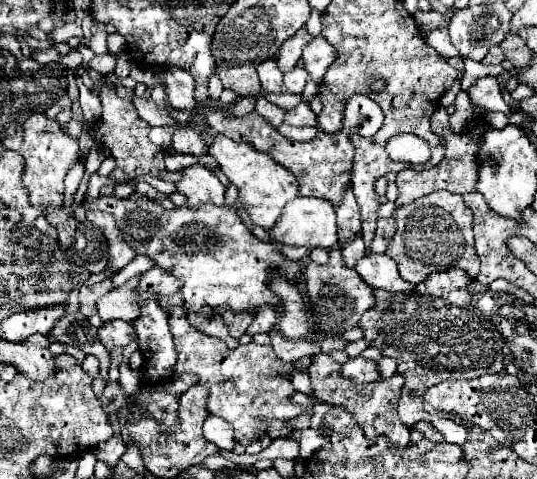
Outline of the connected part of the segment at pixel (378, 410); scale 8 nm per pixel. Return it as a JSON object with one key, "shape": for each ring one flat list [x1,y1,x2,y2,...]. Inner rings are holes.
{"shape":[[326,353,314,355,314,365,310,369,312,395,318,401,326,401,330,405,340,405,348,413,354,415,358,425,364,431,368,441,378,441,378,437,386,437,394,447,406,447,410,443,410,429,402,425,396,413,396,401,402,391,402,377,396,373,392,379,376,381,376,383,352,383,344,379,341,374,341,365,336,363]]}

